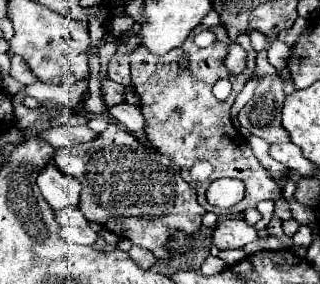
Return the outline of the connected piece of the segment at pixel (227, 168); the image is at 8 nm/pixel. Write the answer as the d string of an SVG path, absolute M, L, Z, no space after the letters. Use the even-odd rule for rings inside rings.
M197 25L195 31L189 35L189 39L181 45L181 49L173 49L173 51L159 57L159 55L153 55L151 51L145 51L145 47L139 45L131 53L131 81L133 81L133 91L141 99L141 115L145 117L147 141L161 155L169 157L175 165L179 165L181 177L187 183L191 183L191 187L197 191L199 203L207 211L215 211L215 213L223 213L223 209L209 205L205 199L205 191L207 191L207 185L219 177L235 177L245 183L243 209L257 207L257 203L265 201L265 199L273 201L273 203L283 199L283 189L269 175L269 171L257 161L249 143L239 139L235 127L231 125L231 115L229 115L235 97L239 95L239 91L247 83L247 79L253 75L257 53L251 47L251 41L247 35L237 37L237 43L247 51L247 69L245 69L243 79L239 79L239 77L233 79L233 75L225 69L225 65L221 61L225 57L227 43L229 43L229 35L227 35L225 27ZM203 29L213 31L217 37L217 41L205 49L201 49L193 43L195 33L199 33ZM183 51L189 55L187 69L177 67L177 59L183 55ZM223 77L233 83L233 91L225 103L219 103L215 99L215 95L211 93L211 89ZM201 159L205 159L205 161L202 162Z

